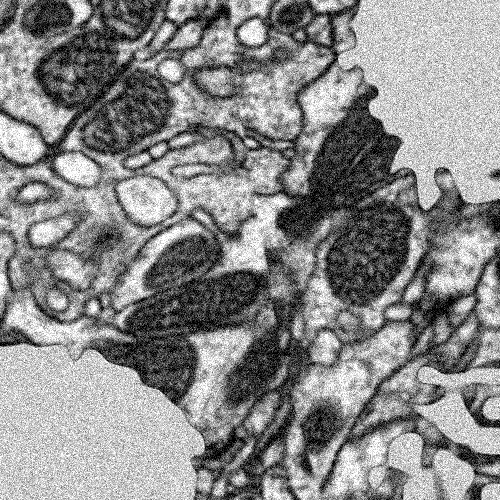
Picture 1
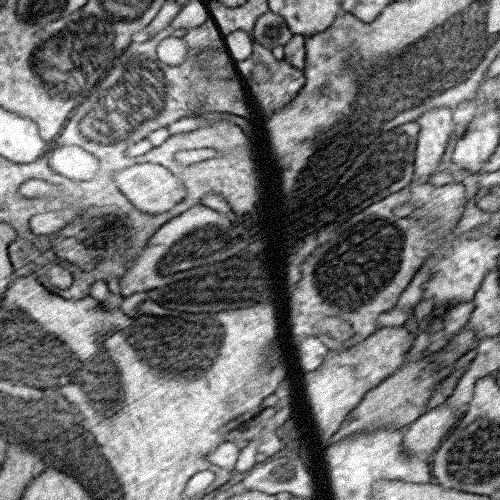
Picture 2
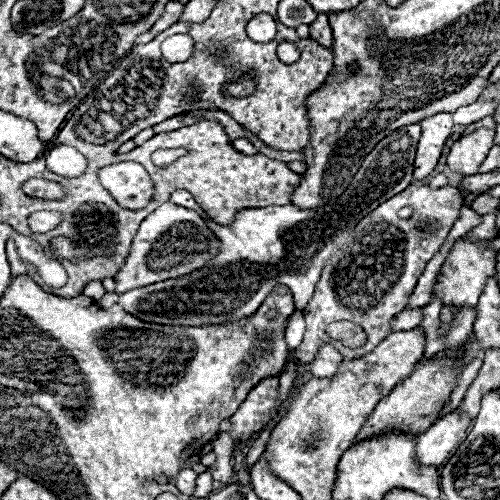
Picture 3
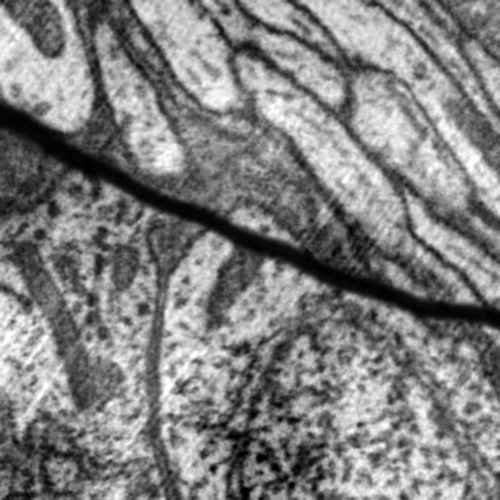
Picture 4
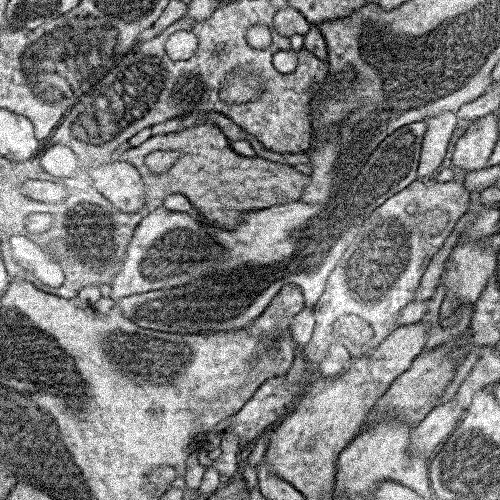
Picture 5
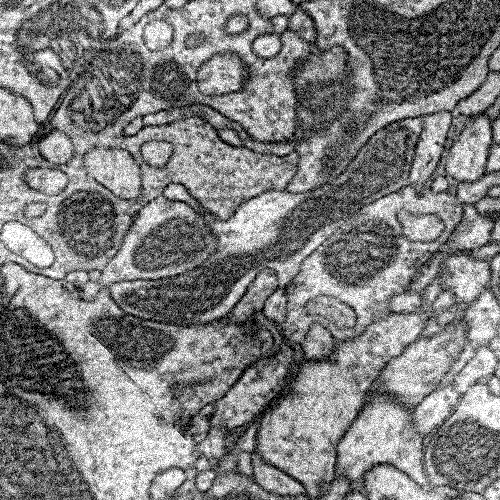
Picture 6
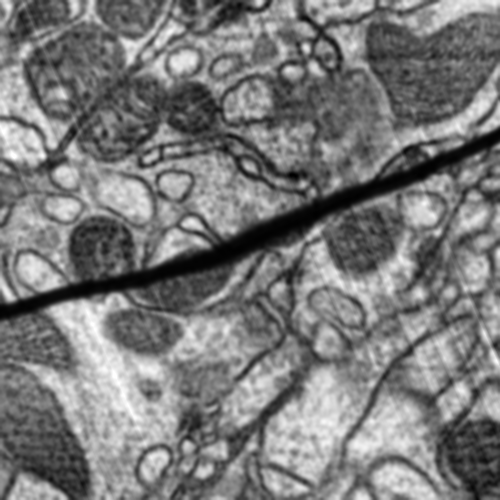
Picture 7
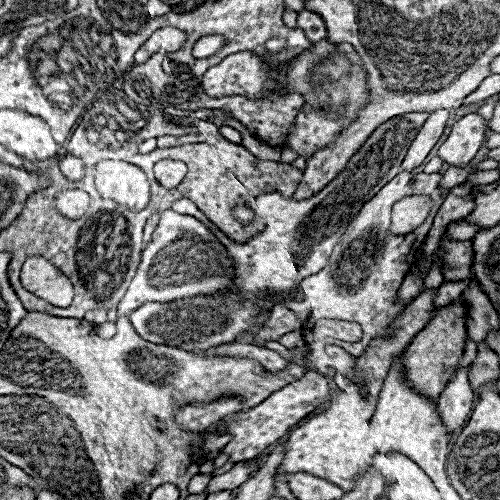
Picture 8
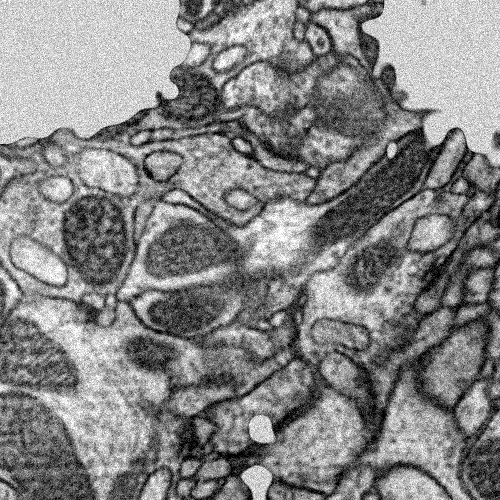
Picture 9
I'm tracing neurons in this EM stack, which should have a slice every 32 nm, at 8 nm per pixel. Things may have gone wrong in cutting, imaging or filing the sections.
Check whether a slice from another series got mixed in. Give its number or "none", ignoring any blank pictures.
4

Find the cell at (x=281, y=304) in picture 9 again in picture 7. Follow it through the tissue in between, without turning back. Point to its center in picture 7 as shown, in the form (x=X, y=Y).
(x=269, y=269)

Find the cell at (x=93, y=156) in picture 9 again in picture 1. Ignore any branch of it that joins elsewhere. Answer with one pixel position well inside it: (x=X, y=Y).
(x=149, y=201)

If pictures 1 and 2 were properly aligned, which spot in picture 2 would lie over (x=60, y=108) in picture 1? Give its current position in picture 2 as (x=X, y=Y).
(x=56, y=100)

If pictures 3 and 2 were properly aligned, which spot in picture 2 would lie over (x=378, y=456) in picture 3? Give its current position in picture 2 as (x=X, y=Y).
(x=363, y=448)

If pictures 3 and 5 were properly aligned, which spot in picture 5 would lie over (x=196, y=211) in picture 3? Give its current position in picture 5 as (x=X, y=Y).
(x=191, y=217)

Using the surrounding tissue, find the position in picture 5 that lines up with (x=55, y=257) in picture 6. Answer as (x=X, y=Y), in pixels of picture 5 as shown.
(x=65, y=274)

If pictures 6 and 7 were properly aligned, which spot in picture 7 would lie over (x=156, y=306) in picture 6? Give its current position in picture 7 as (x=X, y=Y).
(x=163, y=292)

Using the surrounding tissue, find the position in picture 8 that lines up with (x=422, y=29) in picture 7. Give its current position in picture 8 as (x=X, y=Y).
(x=413, y=13)

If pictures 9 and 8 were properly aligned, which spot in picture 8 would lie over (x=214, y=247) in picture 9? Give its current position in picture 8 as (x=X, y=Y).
(x=215, y=261)

